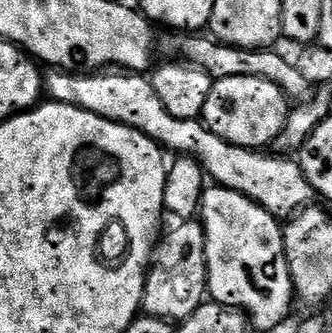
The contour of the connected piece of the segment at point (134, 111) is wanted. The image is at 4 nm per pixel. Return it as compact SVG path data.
M50 71L44 77L44 89L55 102L90 109L148 135L174 155L193 157L202 164L202 171L215 186L231 189L250 197L273 217L289 219L295 212L309 204L315 196L314 188L306 181L301 164L289 161L289 156L269 157L269 152L245 149L220 139L201 120L189 121L168 115L160 95L156 95L153 80L129 71Z

